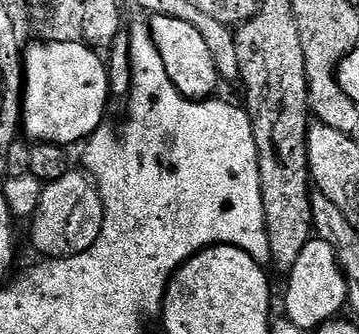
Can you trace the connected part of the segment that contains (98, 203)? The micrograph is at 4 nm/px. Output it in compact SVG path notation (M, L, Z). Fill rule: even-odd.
M69 172L61 180L44 185L41 204L30 219L31 242L44 259L72 258L89 248L101 236L103 201L94 181L86 173Z

